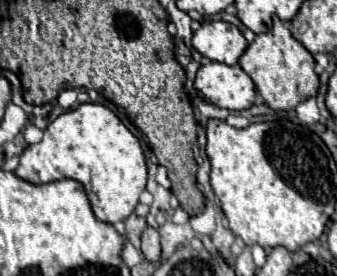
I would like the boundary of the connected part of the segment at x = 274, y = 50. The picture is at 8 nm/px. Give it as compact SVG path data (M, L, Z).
M274 19L270 31L256 35L256 39L246 47L238 63L254 81L256 91L262 95L264 103L272 109L296 109L302 99L314 95L318 89L318 75L314 73L312 55L306 51L306 47L302 47L302 43L292 37L288 25L280 19Z

